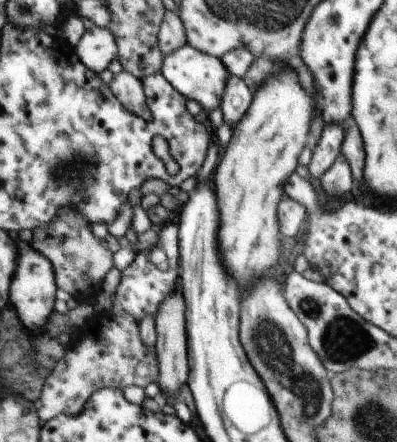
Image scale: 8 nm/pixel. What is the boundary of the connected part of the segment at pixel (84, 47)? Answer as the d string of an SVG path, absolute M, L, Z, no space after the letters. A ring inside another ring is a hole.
M95 26L86 30L74 47L82 62L98 75L118 57L118 46L110 28Z

